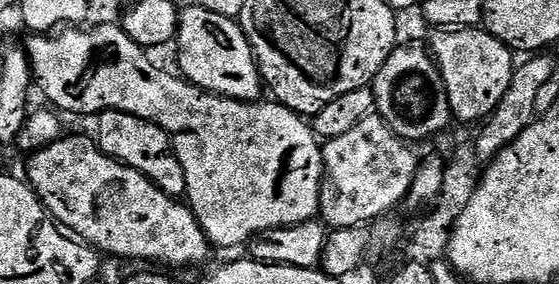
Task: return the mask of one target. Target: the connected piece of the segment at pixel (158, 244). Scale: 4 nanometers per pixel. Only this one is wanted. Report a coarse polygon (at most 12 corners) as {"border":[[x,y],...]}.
{"border":[[87,136],[36,149],[28,183],[102,253],[185,266],[190,207]]}

